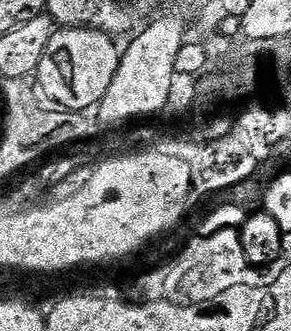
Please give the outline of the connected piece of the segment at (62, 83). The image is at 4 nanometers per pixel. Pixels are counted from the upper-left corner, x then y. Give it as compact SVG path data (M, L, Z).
M90 28L56 29L49 40L49 48L45 48L45 56L41 56L38 89L43 89L55 101L52 103L56 107L68 112L98 107L105 92L109 92L109 84L113 84L113 76L119 67L121 50L115 47L115 42L112 35Z

